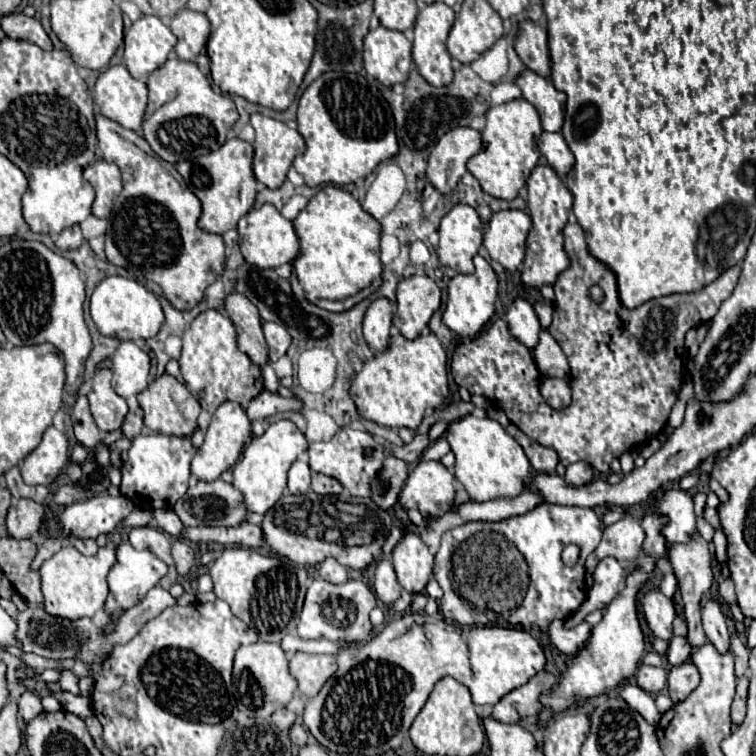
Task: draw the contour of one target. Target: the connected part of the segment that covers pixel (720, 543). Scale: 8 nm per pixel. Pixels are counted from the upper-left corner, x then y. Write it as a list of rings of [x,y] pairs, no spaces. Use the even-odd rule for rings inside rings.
[[[715,529],[715,537],[713,537],[713,545],[715,545],[715,555],[717,555],[717,561],[719,563],[725,563],[727,561],[727,539],[725,539],[725,533],[721,529]]]

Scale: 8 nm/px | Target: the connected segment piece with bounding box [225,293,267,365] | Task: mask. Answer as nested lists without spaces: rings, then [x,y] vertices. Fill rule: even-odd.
[[[229,293],[225,297],[225,311],[237,329],[239,347],[253,359],[257,365],[267,363],[267,343],[261,329],[259,309],[243,293]]]

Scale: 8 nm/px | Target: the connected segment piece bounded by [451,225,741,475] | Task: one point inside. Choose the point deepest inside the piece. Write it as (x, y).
(625, 366)

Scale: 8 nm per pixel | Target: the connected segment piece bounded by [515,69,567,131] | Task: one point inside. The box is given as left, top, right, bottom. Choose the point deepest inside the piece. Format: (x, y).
(540, 92)

